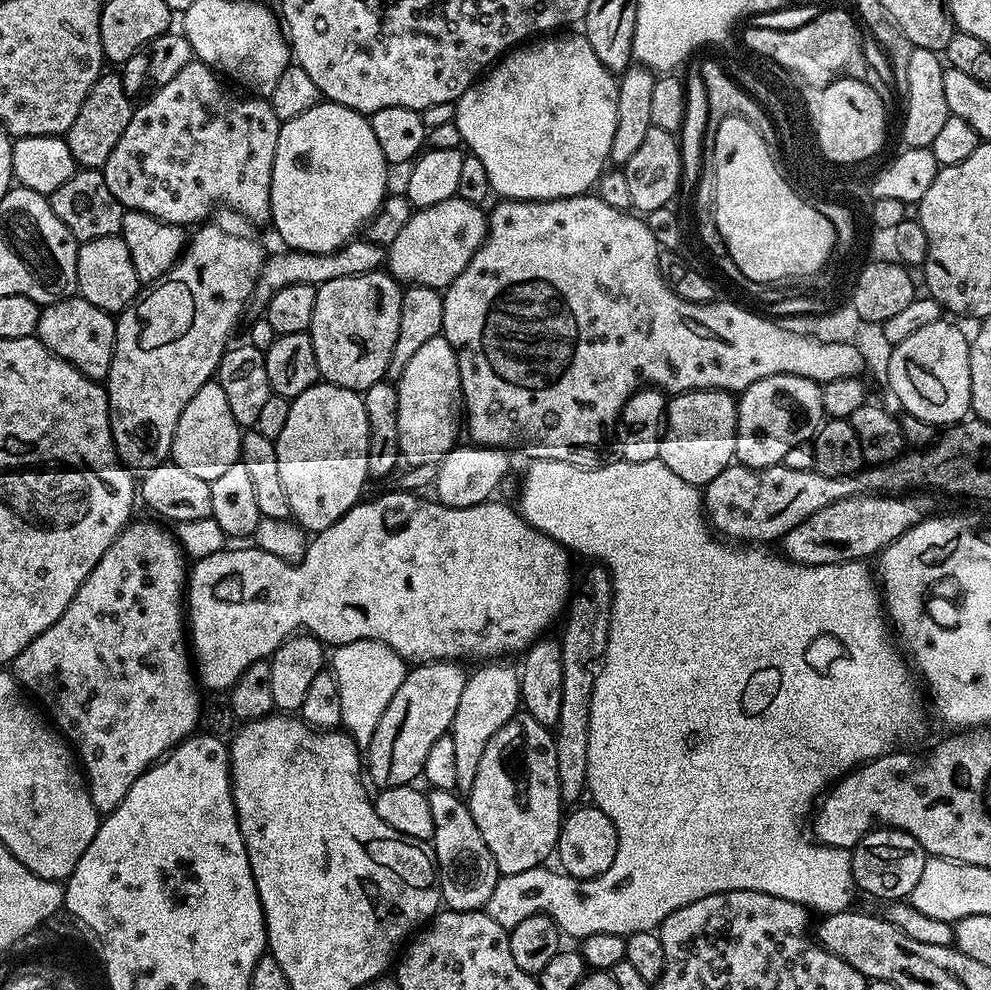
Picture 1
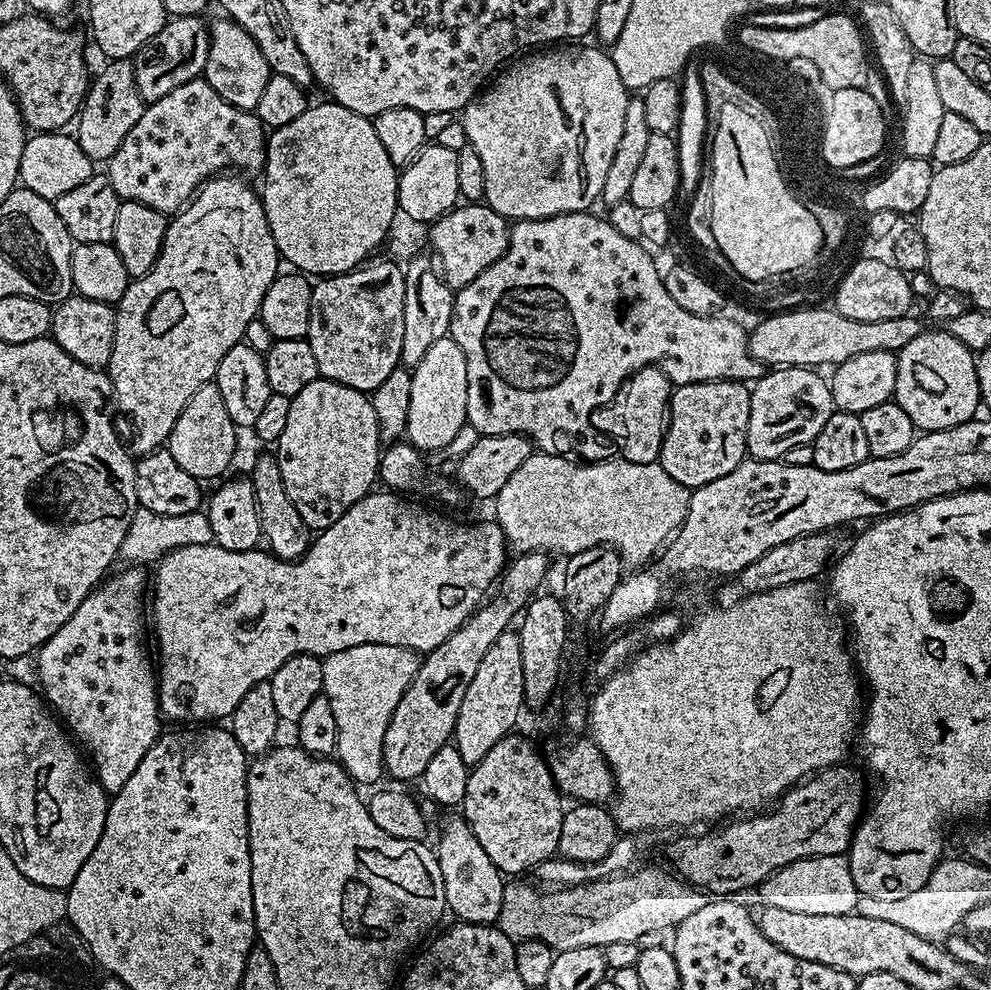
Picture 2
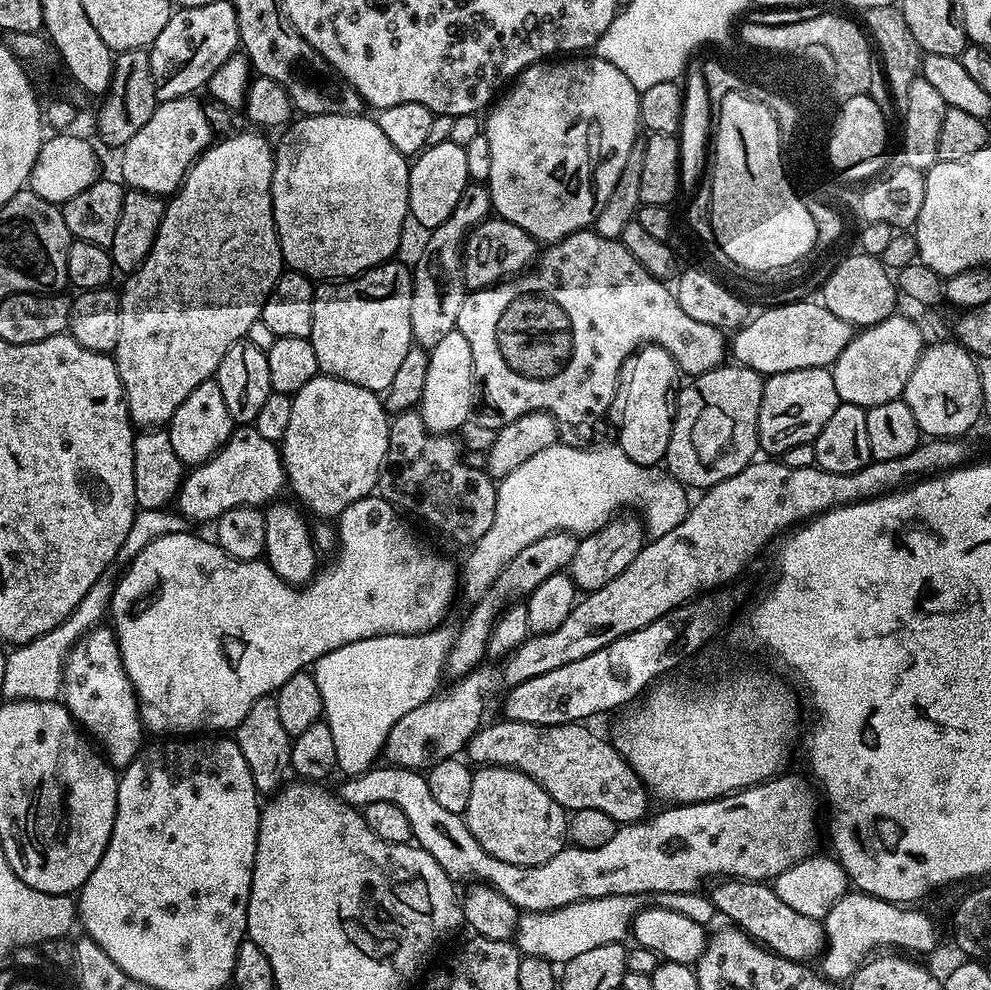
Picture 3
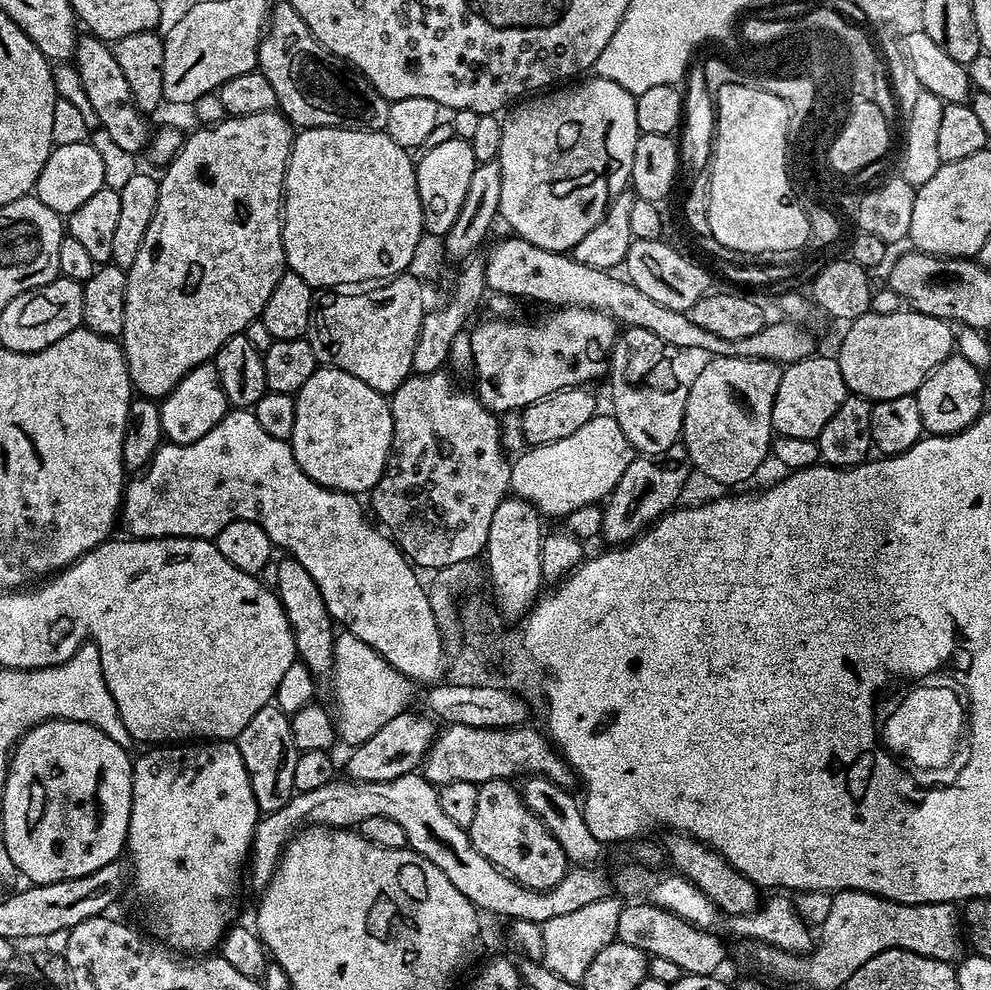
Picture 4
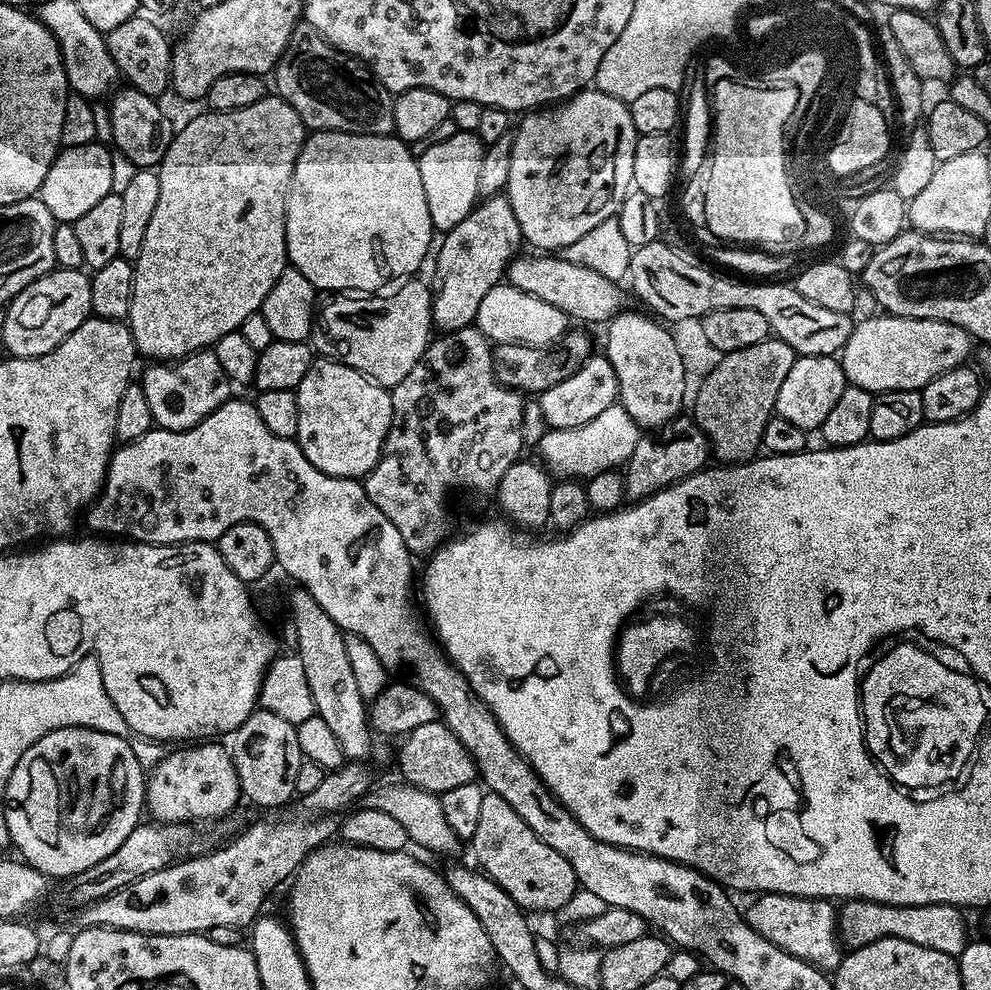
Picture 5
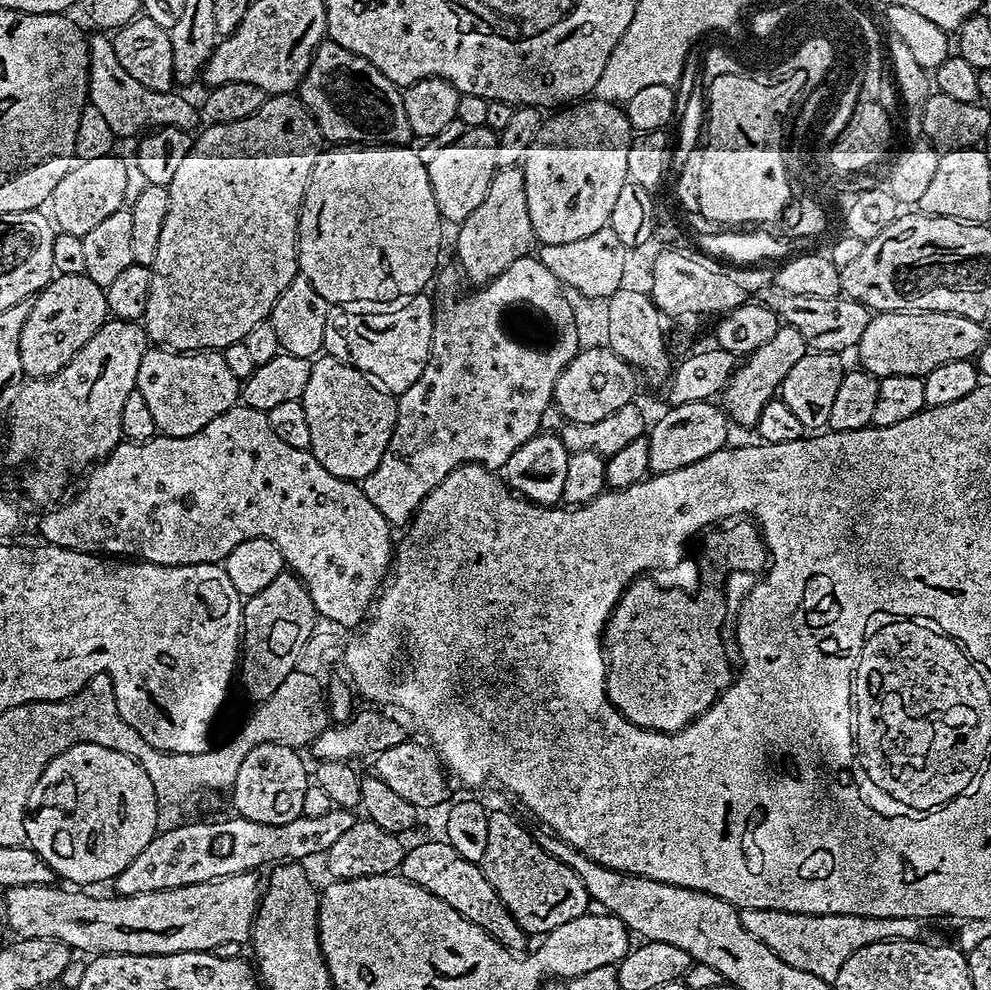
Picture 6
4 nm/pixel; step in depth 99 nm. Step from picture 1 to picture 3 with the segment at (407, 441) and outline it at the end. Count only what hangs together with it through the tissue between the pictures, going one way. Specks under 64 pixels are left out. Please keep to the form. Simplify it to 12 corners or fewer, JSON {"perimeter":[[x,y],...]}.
{"perimeter":[[466,338],[430,349],[418,411],[437,434],[473,415],[474,358]]}

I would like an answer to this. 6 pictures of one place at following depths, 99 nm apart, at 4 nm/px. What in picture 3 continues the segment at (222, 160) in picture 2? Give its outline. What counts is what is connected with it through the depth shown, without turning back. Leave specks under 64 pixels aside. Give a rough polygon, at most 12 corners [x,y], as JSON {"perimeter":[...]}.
{"perimeter":[[191,95],[159,101],[119,149],[129,189],[171,197],[213,143]]}

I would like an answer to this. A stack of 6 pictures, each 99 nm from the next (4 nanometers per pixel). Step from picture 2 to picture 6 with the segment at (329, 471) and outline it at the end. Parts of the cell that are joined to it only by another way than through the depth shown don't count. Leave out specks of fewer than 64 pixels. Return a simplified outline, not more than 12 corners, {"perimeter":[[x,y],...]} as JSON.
{"perimeter":[[320,354],[299,397],[308,448],[362,482],[396,421],[393,397]]}

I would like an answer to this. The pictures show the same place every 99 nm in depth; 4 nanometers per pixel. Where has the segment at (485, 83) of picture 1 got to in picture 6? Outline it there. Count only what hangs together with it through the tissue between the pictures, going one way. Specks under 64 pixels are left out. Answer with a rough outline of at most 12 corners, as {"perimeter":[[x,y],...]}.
{"perimeter":[[588,98],[543,121],[522,161],[540,244],[611,221],[630,129]]}

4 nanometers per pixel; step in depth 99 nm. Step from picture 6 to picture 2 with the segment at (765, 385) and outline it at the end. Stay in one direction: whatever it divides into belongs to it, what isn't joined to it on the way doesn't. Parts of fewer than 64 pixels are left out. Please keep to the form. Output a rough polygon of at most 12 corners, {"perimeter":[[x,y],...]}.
{"perimeter":[[681,384],[659,463],[683,488],[746,458],[751,387]]}

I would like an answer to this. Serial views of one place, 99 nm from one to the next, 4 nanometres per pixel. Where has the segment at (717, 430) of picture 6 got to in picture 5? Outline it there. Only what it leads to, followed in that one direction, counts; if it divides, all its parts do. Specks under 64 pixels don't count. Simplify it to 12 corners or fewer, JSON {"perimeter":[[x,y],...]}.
{"perimeter":[[695,419],[645,435],[624,472],[624,495],[645,500],[695,476],[710,445]]}

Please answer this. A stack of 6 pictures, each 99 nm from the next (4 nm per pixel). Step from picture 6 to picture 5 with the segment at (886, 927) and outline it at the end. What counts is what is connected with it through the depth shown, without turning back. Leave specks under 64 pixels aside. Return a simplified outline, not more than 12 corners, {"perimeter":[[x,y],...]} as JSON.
{"perimeter":[[760,894],[742,915],[783,952],[835,973],[827,900]]}

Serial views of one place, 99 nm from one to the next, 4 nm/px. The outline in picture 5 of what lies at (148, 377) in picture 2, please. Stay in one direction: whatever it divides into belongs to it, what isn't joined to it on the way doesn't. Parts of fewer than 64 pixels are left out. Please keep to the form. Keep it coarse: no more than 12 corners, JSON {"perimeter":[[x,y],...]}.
{"perimeter":[[275,94],[204,110],[158,165],[137,353],[175,362],[289,267],[306,139]]}

